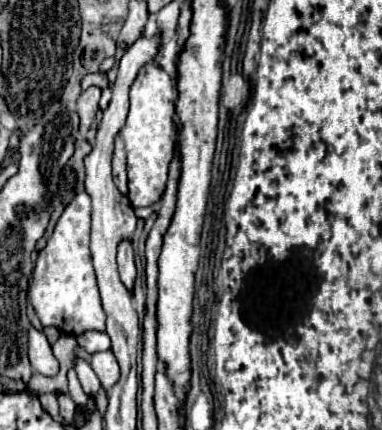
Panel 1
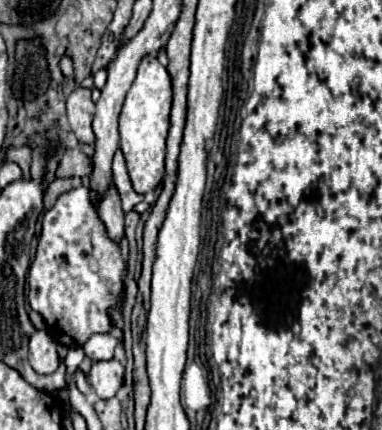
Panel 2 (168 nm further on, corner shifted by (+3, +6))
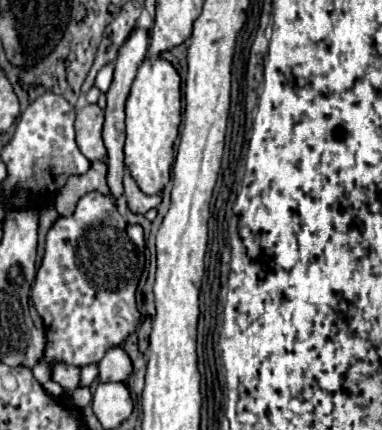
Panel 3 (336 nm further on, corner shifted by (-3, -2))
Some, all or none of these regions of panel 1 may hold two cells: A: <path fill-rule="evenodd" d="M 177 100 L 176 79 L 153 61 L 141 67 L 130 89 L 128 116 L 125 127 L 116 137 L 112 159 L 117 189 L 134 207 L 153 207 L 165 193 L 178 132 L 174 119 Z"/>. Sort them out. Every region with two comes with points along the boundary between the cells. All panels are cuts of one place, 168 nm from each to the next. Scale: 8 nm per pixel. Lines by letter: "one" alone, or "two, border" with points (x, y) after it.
A: two, border (120, 134), (126, 157), (125, 170), (128, 196)

